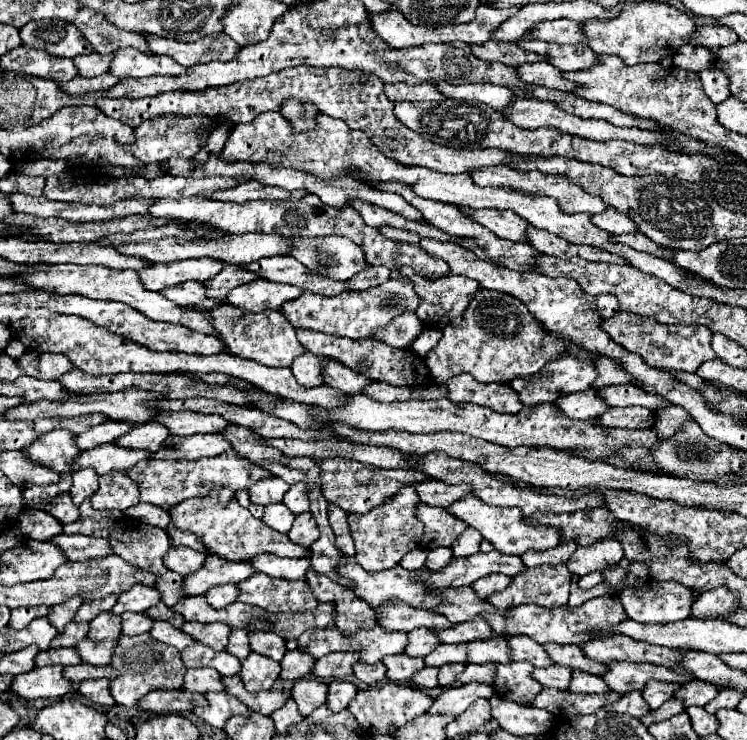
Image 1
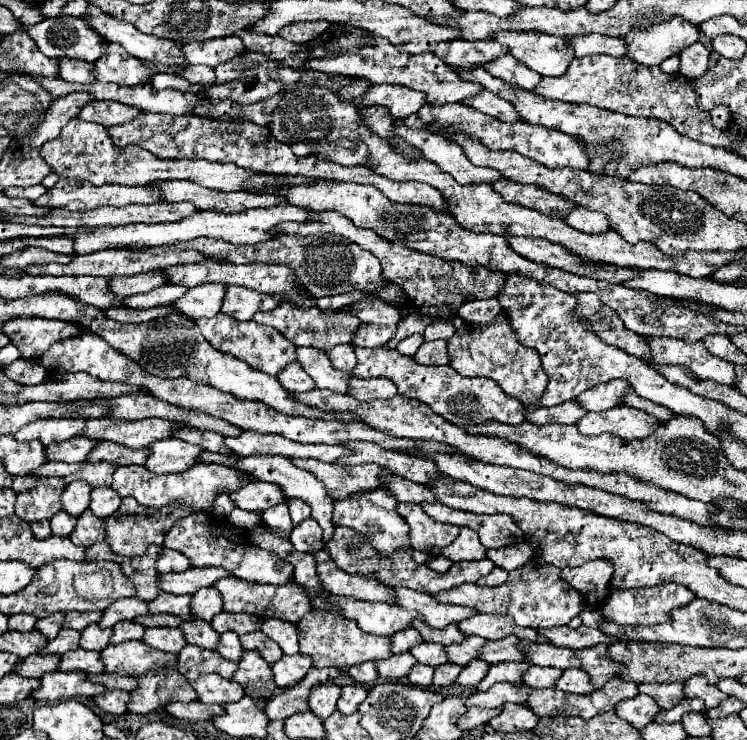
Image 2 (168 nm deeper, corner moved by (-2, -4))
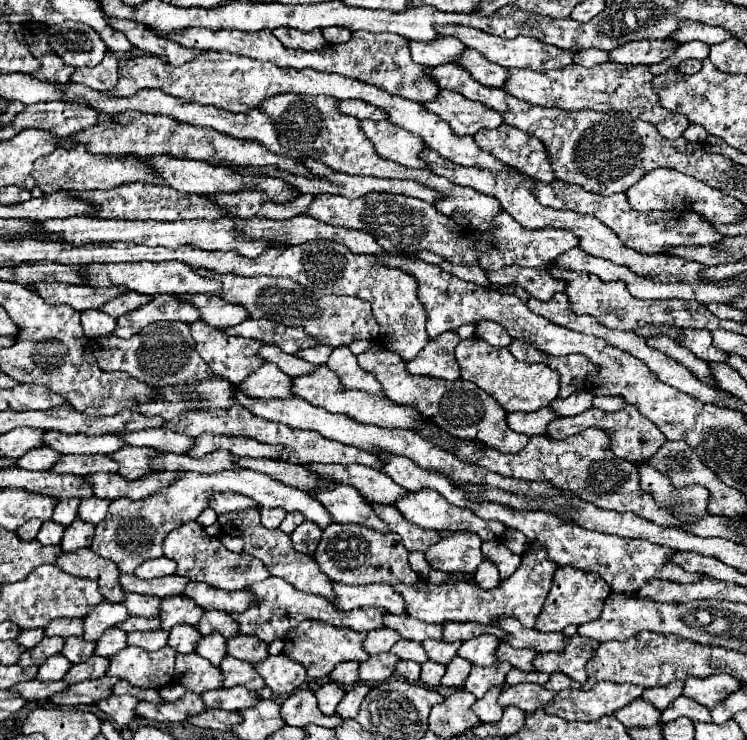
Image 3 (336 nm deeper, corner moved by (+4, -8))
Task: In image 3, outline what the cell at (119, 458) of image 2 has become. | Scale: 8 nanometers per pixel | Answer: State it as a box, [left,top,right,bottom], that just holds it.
[52,455,120,475]

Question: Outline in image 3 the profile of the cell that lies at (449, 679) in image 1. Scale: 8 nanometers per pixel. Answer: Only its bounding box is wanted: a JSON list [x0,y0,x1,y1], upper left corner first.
[422,661,446,687]

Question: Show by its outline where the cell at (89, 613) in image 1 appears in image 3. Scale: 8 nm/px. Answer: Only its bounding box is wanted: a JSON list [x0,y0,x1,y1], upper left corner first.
[46,619,84,637]

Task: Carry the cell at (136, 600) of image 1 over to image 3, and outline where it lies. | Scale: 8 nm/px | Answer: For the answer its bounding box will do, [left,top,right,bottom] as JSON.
[84,601,130,641]

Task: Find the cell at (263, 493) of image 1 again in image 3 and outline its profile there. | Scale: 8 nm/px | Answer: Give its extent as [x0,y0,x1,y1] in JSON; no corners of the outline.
[210,493,258,515]

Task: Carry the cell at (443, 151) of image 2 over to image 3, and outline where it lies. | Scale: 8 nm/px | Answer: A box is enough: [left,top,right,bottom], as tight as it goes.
[360,121,428,169]

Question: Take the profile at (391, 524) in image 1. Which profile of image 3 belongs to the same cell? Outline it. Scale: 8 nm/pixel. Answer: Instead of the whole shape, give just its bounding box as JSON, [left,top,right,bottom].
[314,483,390,533]

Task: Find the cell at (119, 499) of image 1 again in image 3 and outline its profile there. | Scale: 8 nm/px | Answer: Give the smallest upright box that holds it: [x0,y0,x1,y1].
[78,497,110,525]

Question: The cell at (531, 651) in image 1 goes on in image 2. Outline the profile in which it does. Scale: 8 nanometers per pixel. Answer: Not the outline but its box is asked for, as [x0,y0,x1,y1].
[478,635,524,665]

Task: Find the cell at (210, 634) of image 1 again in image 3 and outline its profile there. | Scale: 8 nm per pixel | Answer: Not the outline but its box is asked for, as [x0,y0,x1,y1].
[168,625,202,653]

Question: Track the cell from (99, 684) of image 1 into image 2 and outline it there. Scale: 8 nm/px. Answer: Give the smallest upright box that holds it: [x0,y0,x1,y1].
[94,689,130,715]

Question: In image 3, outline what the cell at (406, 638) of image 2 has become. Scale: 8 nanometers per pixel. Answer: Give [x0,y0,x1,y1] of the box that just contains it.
[366,627,402,655]

